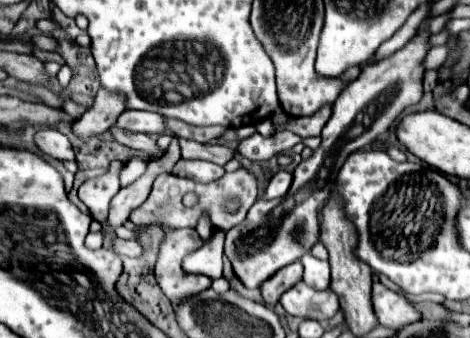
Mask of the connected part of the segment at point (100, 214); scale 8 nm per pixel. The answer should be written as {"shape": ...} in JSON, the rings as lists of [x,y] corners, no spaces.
{"shape":[[[112,161],[110,169],[104,175],[84,181],[82,187],[78,189],[78,197],[88,205],[96,221],[104,221],[108,217],[110,201],[120,191],[120,181],[118,181],[120,169],[122,169],[122,163]]]}

